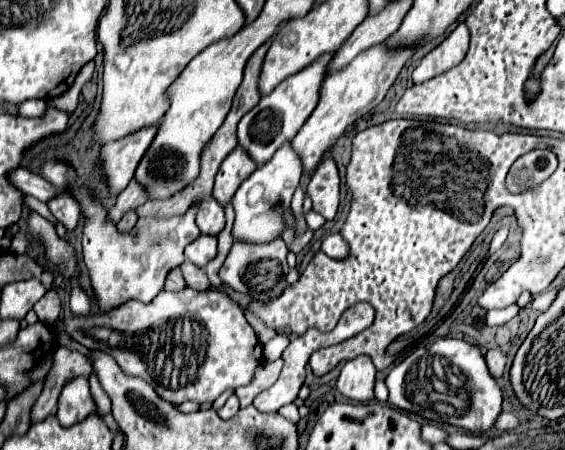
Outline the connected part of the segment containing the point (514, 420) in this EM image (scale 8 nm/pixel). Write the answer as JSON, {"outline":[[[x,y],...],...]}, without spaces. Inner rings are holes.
{"outline":[[[503,412],[503,414],[499,416],[497,424],[495,424],[495,430],[497,430],[497,432],[511,432],[511,430],[515,430],[517,426],[519,426],[519,418],[517,418],[515,414],[511,414],[511,412]]]}

